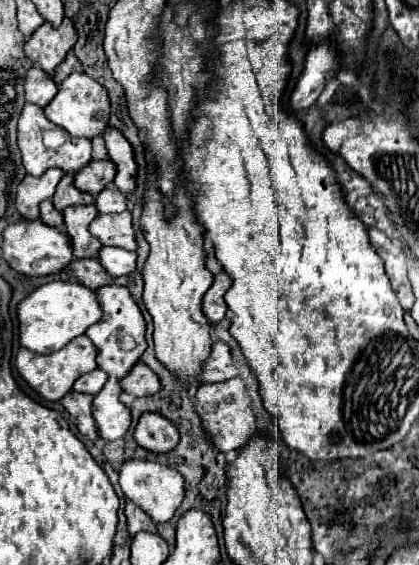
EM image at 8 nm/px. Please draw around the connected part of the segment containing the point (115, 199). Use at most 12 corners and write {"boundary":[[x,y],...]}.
{"boundary":[[109,184],[97,196],[101,214],[125,212],[125,194]]}

